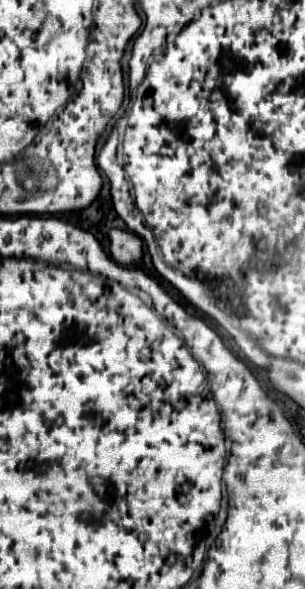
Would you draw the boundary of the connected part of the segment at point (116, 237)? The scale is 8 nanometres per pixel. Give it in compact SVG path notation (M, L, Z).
M110 229L108 239L110 239L110 255L114 257L114 261L128 265L142 257L142 239L132 231Z

